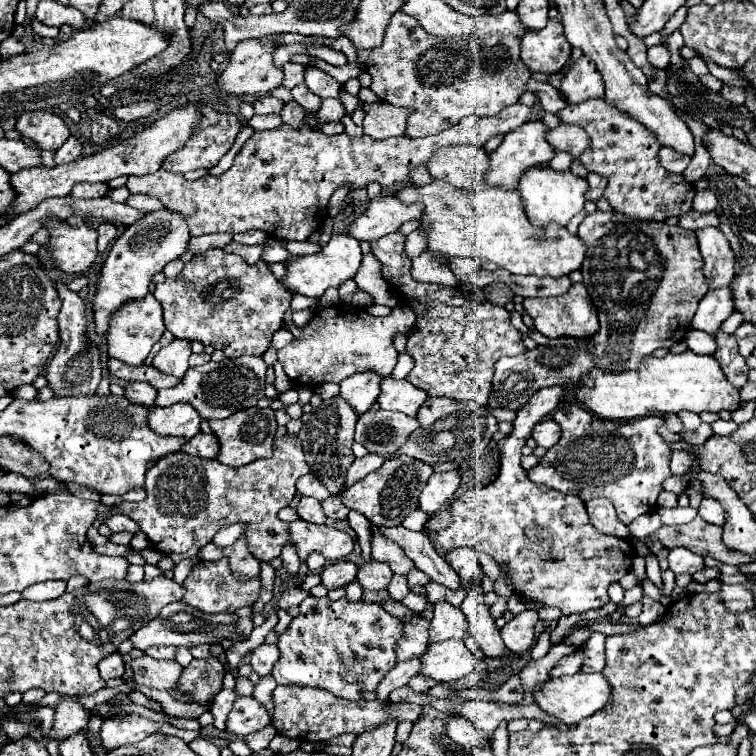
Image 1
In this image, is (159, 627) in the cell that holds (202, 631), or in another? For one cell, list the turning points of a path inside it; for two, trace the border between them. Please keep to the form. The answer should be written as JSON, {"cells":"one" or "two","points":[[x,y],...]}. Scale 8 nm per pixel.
{"cells":"one","points":[[201,630]]}

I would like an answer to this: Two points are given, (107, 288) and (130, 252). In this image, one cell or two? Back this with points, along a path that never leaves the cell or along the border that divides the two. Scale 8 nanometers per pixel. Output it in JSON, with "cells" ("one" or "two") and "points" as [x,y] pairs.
{"cells":"one","points":[[116,270]]}

